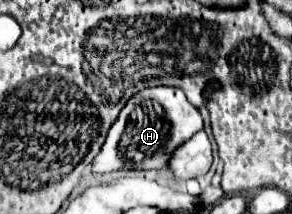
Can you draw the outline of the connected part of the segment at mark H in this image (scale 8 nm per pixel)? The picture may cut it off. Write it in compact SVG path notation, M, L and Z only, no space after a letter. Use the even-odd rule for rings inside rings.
M153 87L147 91L141 91L119 113L119 119L113 123L107 141L101 149L101 155L95 157L93 165L89 167L91 173L111 173L111 171L161 171L169 169L169 159L175 153L177 147L181 147L187 139L191 139L197 131L203 129L203 119L197 107L193 107L185 93L175 87Z

